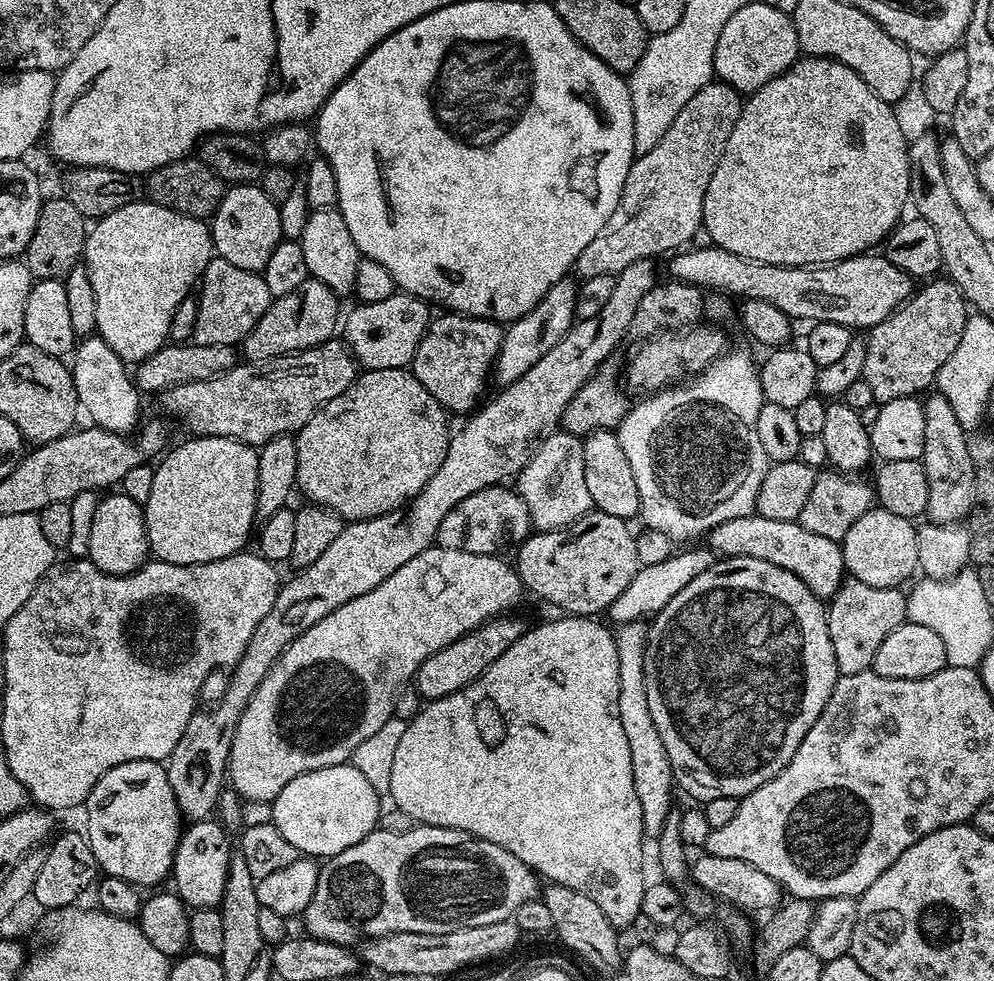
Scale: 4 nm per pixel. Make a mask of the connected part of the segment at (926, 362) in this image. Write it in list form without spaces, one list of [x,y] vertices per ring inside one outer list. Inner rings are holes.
[[[947,278],[936,279],[929,279],[925,283],[929,283],[925,288],[917,287],[914,294],[909,296],[899,308],[895,308],[886,319],[878,322],[867,333],[866,366],[862,378],[866,382],[866,386],[870,386],[873,401],[885,404],[894,398],[919,397],[925,390],[933,387],[943,364],[958,346],[963,328],[970,315],[970,308],[956,284]]]

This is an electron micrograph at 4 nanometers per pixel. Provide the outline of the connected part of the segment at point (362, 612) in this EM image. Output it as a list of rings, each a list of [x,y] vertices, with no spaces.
[[[439,546],[427,548],[425,552],[418,554],[418,558],[410,558],[410,562],[406,562],[406,566],[402,566],[402,570],[394,570],[394,574],[390,574],[390,578],[386,578],[382,582],[382,586],[374,586],[374,590],[370,590],[370,594],[362,594],[362,598],[354,598],[350,602],[346,602],[346,606],[338,606],[338,610],[326,614],[326,618],[322,618],[322,622],[314,622],[314,626],[310,626],[310,630],[303,632],[290,647],[284,649],[278,662],[274,662],[270,674],[266,674],[266,678],[262,678],[254,698],[250,698],[250,702],[234,730],[226,773],[226,780],[231,791],[239,794],[241,801],[273,801],[282,790],[282,786],[286,786],[286,782],[294,782],[294,778],[298,778],[310,770],[322,770],[326,766],[349,763],[354,750],[358,750],[359,744],[366,742],[366,738],[374,735],[387,720],[393,719],[396,701],[402,689],[407,685],[404,683],[407,680],[409,683],[415,677],[422,662],[426,662],[426,658],[438,654],[438,650],[442,650],[446,646],[450,646],[450,642],[470,634],[487,620],[492,620],[501,614],[511,613],[515,609],[512,607],[519,602],[520,595],[525,595],[526,589],[520,583],[520,575],[516,572],[515,567],[509,561],[507,564],[506,561],[500,559],[504,558],[499,555],[466,554],[466,550],[450,550]]]

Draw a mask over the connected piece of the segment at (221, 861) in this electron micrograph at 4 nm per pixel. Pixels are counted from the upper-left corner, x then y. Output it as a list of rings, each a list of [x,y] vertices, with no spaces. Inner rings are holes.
[[[209,818],[189,823],[180,833],[180,841],[174,854],[171,883],[180,901],[189,909],[219,908],[222,890],[226,890],[226,874],[230,858],[234,855],[234,844],[228,841],[229,833],[219,819]]]

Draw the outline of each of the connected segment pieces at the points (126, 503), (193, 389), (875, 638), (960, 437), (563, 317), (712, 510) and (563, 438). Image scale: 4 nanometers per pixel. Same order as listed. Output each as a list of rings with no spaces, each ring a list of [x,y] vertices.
[[[119,490],[101,495],[96,501],[94,522],[90,526],[87,559],[106,574],[125,576],[141,568],[149,556],[143,507],[138,502],[134,502],[134,498],[126,498]]]
[[[333,338],[325,344],[263,362],[240,362],[213,380],[186,382],[159,393],[167,415],[185,416],[189,433],[229,436],[263,446],[275,436],[295,433],[326,402],[338,398],[356,381],[358,365],[347,343]]]
[[[845,579],[831,600],[827,601],[830,646],[834,646],[836,671],[840,676],[869,671],[886,634],[908,620],[908,598],[900,588],[866,586],[866,582]]]
[[[937,390],[928,395],[922,400],[926,414],[926,446],[922,463],[930,486],[926,516],[933,524],[955,524],[973,511],[978,464],[972,461],[972,452],[968,449],[969,433],[959,424],[950,402]]]
[[[565,278],[550,286],[550,290],[538,301],[534,310],[511,321],[504,328],[502,346],[498,350],[494,365],[494,380],[495,383],[497,380],[497,385],[518,382],[518,378],[522,378],[522,374],[526,374],[526,370],[530,370],[530,366],[534,366],[534,362],[538,362],[538,358],[546,354],[546,350],[554,350],[554,346],[558,346],[558,342],[562,342],[562,338],[572,329],[572,325],[577,321],[577,285],[571,284],[570,281],[571,279]]]
[[[725,351],[719,356],[709,368],[703,372],[697,372],[691,382],[681,382],[675,386],[663,388],[661,392],[654,392],[643,397],[641,404],[633,403],[628,412],[622,418],[619,428],[615,429],[618,442],[622,442],[622,450],[630,462],[630,470],[634,470],[634,482],[638,482],[638,498],[640,499],[639,519],[647,527],[654,530],[662,530],[673,542],[688,540],[684,542],[696,542],[699,538],[707,537],[708,532],[714,526],[726,522],[730,518],[742,518],[751,516],[756,510],[756,499],[758,498],[758,486],[762,486],[762,478],[766,478],[770,461],[766,450],[762,450],[762,442],[758,442],[758,410],[766,403],[764,391],[760,385],[760,373],[757,365],[752,365],[752,360],[744,352]]]
[[[563,430],[547,436],[526,466],[515,477],[514,488],[520,493],[526,510],[530,510],[533,529],[537,532],[563,530],[593,511],[590,490],[586,490],[586,462],[582,462],[581,437]]]

